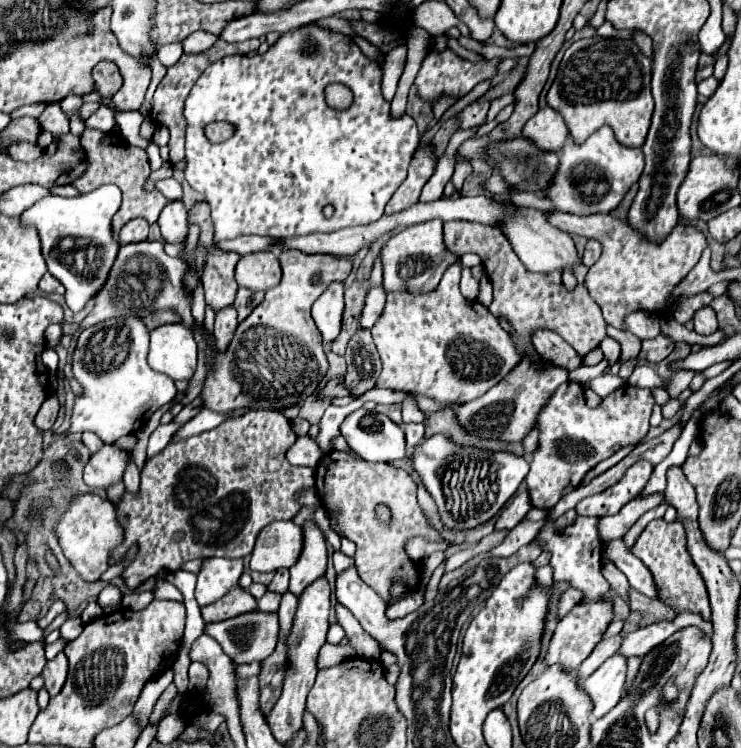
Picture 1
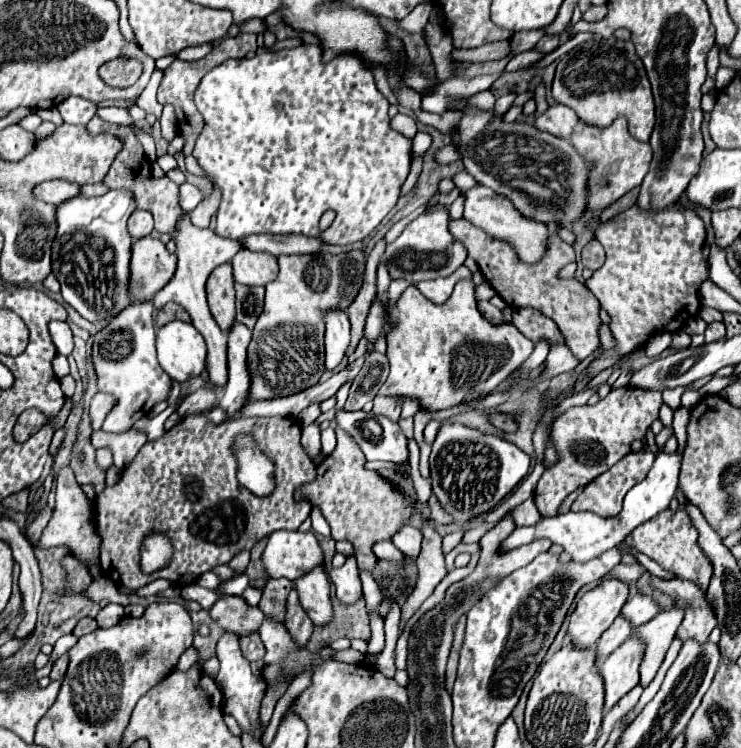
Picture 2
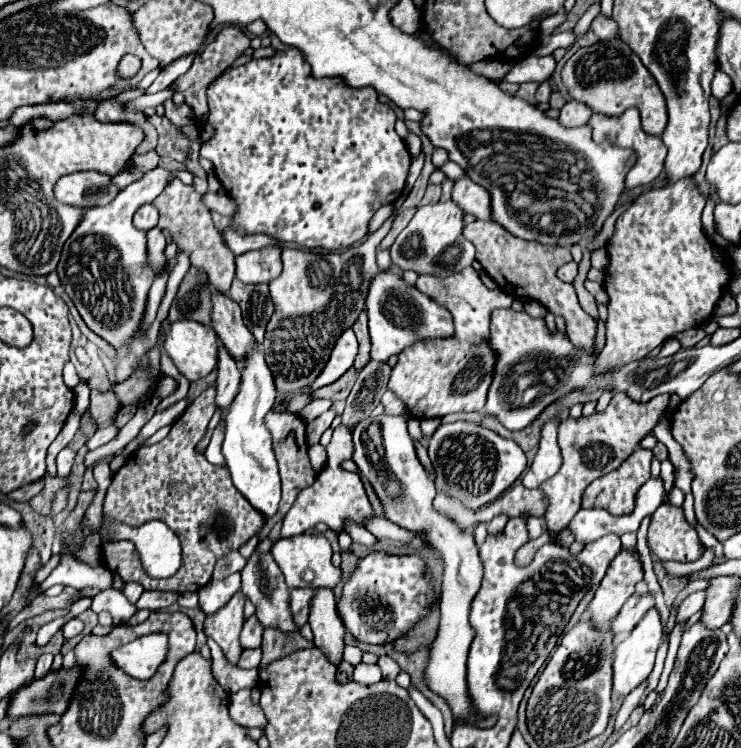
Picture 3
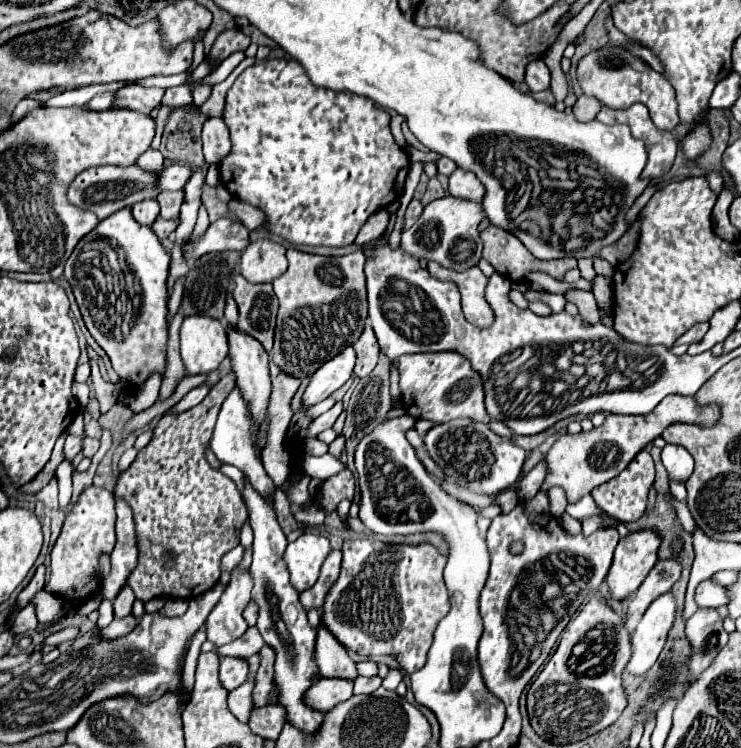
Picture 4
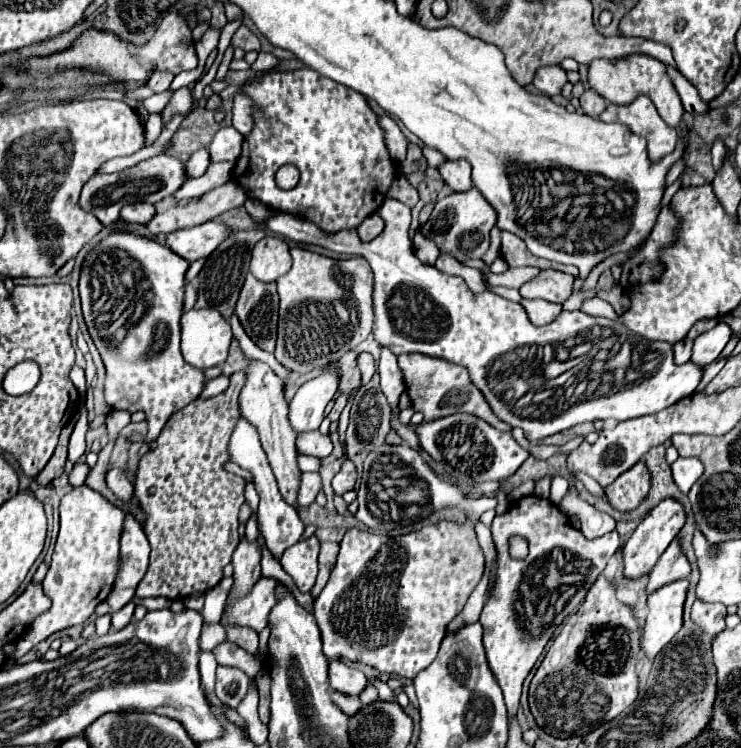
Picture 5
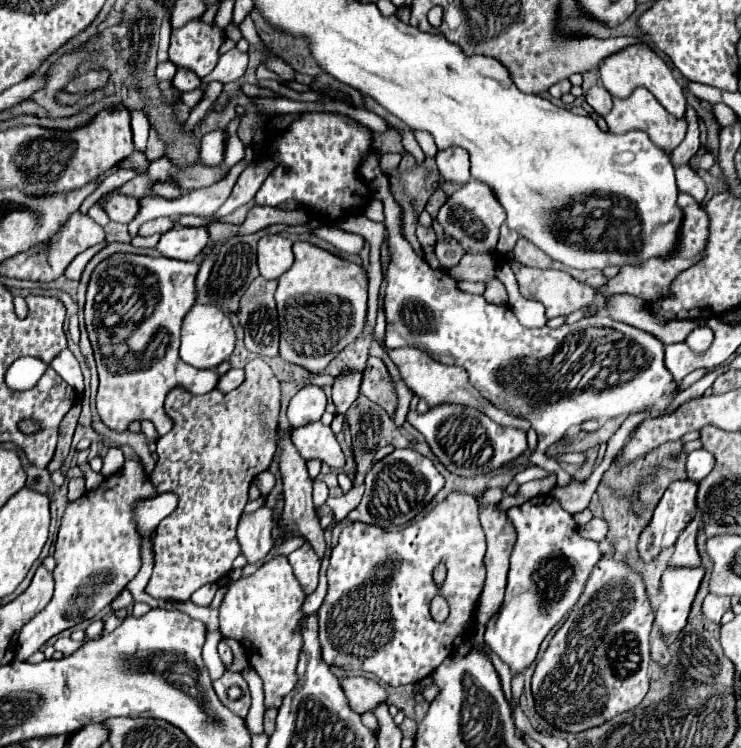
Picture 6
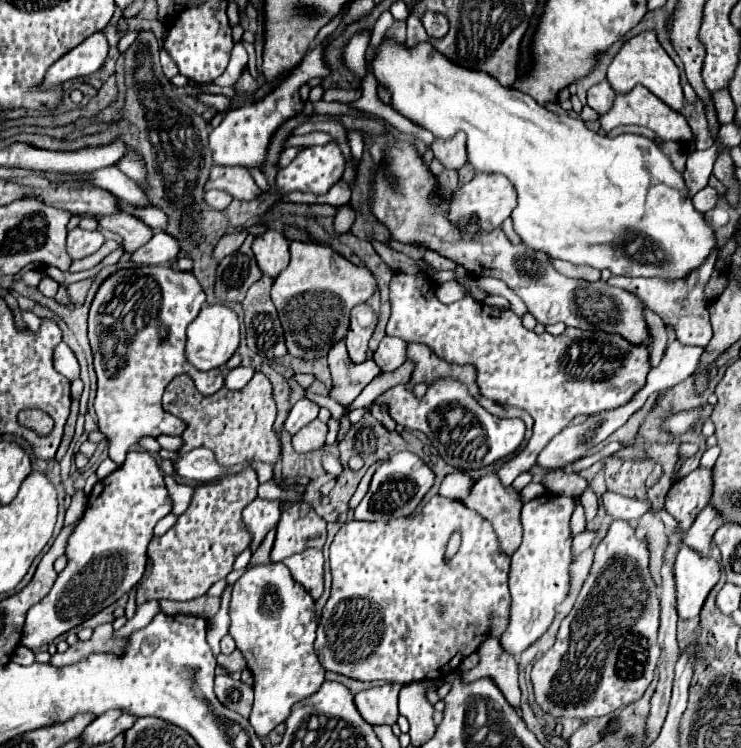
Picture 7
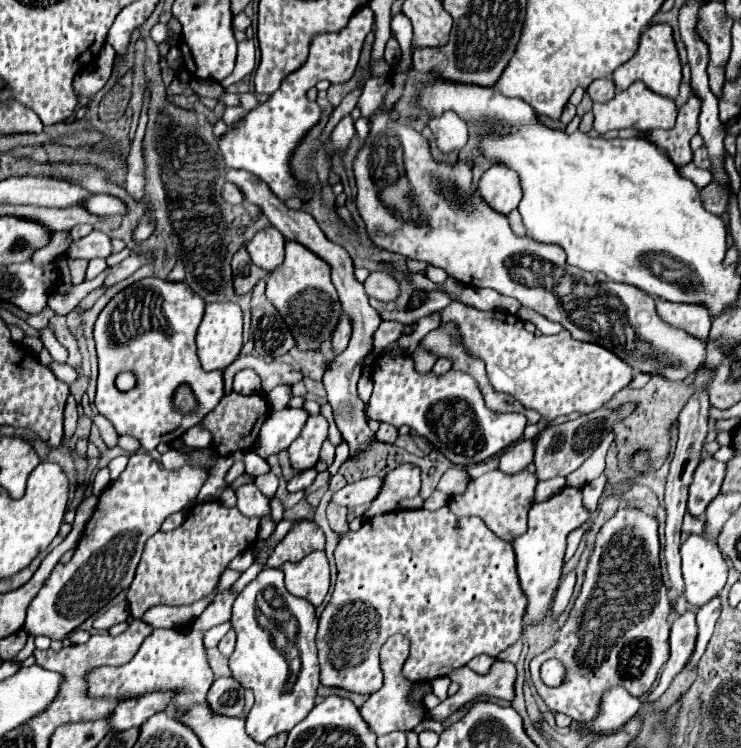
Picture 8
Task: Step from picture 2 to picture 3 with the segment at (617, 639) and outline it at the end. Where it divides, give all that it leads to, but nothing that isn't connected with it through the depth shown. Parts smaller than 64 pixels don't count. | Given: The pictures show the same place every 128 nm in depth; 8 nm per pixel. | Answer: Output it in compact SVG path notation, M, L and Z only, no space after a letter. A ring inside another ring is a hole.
M634 594L620 610L620 614L612 620L610 624L610 632L614 636L620 636L620 634L628 634L632 632L632 628L642 620L642 616L654 606L654 598L652 594Z

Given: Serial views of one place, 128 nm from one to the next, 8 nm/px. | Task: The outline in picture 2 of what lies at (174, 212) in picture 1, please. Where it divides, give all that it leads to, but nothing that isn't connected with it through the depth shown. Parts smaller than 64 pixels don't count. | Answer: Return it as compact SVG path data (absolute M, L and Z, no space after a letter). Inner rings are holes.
M184 212L178 220L178 224L174 226L174 232L170 232L172 242L176 244L176 258L178 258L178 270L172 276L172 280L158 292L158 296L154 296L154 307L156 310L162 308L162 304L166 302L176 302L180 306L186 308L186 312L192 318L192 326L204 336L204 342L208 346L208 374L210 374L210 382L224 386L226 384L226 334L218 328L218 324L214 322L208 304L206 304L206 292L204 292L204 284L210 276L210 272L224 264L230 262L240 250L244 250L240 240L230 240L230 238L222 238L218 234L214 234L210 228L200 230L190 222L190 216Z

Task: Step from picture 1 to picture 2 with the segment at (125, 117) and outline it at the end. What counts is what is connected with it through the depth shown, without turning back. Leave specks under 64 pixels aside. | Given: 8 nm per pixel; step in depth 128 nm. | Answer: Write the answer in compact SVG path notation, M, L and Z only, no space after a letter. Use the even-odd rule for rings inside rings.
M132 126L132 130L134 130L134 134L136 134L138 142L142 144L142 148L144 148L144 154L146 154L146 158L148 158L150 162L154 162L154 160L156 160L156 148L154 148L154 138L152 138L152 136L148 134L148 132L140 130L138 126Z

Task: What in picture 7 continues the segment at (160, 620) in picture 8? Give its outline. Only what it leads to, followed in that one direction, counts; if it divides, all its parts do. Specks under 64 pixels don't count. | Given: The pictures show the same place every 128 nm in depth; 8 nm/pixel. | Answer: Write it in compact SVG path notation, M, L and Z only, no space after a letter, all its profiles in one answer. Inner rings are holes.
M156 600L138 605L134 617L126 622L126 626L119 630L114 630L114 637L121 638L128 636L132 633L132 630L142 628L142 626L147 626L152 621L154 616L156 616L156 614L160 611L160 606Z

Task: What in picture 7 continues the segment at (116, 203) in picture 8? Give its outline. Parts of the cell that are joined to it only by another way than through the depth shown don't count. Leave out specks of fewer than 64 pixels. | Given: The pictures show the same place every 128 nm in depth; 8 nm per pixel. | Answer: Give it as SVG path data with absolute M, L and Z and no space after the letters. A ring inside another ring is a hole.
M118 199L118 204L120 204L120 208L126 213L133 214L146 225L150 226L155 233L163 230L167 226L167 215L160 208L147 206L146 208L140 209L129 204L124 204L120 199Z

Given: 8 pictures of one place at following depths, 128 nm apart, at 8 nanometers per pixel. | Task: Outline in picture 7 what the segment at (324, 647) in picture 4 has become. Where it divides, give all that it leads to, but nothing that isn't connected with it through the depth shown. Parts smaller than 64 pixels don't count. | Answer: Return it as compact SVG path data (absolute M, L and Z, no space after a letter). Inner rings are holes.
M384 684L354 694L354 704L368 724L392 726L398 718L398 684Z

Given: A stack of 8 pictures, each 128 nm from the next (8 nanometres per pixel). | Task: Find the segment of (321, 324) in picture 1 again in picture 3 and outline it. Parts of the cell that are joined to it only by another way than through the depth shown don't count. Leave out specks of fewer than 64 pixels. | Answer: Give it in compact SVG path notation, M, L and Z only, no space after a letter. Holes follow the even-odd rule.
M348 328L340 334L340 338L336 340L334 344L334 350L330 354L330 360L326 364L326 368L322 370L322 374L318 376L318 380L312 384L312 388L320 388L320 386L326 386L334 380L338 380L354 362L354 356L356 356L356 350L358 350L358 342L356 342L356 336L354 332Z

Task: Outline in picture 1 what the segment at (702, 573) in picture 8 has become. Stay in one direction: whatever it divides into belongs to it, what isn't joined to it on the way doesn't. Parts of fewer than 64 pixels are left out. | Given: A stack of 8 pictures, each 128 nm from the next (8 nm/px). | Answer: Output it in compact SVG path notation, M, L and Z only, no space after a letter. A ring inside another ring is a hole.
M614 654L594 674L580 682L580 690L584 690L594 704L592 720L602 718L618 704L624 690L624 682L626 682L626 658L620 654Z

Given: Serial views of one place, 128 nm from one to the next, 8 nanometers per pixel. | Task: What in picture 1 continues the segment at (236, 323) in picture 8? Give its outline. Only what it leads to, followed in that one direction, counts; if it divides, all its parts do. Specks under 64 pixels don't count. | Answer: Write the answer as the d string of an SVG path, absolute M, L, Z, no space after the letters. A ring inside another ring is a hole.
M164 324L150 332L148 366L172 380L190 380L196 372L198 346L182 324Z

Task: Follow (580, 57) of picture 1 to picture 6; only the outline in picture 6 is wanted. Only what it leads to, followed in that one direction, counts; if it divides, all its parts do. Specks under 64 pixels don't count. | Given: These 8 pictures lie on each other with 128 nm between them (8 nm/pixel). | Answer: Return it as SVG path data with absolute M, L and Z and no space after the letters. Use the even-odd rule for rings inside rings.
M638 44L638 46L630 46L624 48L622 52L616 52L614 56L608 56L600 68L600 82L602 86L614 96L614 98L628 98L638 86L644 86L646 90L650 90L656 100L676 118L682 118L686 112L686 96L682 86L676 82L672 70L668 68L668 64L646 44Z

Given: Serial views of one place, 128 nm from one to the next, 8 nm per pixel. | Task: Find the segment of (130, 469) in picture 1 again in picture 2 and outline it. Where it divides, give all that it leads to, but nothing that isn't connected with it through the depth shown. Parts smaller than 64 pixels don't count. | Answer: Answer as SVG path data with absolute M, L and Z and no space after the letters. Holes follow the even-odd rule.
M102 429L91 434L91 443L94 448L110 448L113 463L124 469L132 462L132 458L140 452L146 444L146 434L138 430L128 430L124 434L106 433Z

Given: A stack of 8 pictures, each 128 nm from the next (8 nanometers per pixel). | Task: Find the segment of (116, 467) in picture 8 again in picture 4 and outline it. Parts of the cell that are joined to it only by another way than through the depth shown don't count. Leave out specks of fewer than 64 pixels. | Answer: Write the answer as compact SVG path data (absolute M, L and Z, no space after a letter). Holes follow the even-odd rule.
M128 206L114 212L106 220L100 220L98 226L76 244L74 252L70 254L64 266L64 278L72 286L74 298L78 302L88 332L110 356L118 376L128 378L132 390L138 384L142 384L154 370L160 374L164 372L166 340L168 340L168 328L166 328L168 266L170 266L170 254L162 248L160 240L154 236L150 226L142 226L134 220ZM110 252L116 252L116 272L110 266Z

